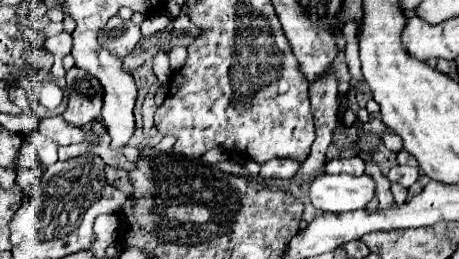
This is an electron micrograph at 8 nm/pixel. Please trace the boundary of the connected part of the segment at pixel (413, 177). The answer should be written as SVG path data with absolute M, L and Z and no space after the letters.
M396 165L390 169L388 173L388 179L392 183L400 183L402 187L412 187L416 181L418 181L418 175L420 175L420 169L418 167L402 167L402 165Z

